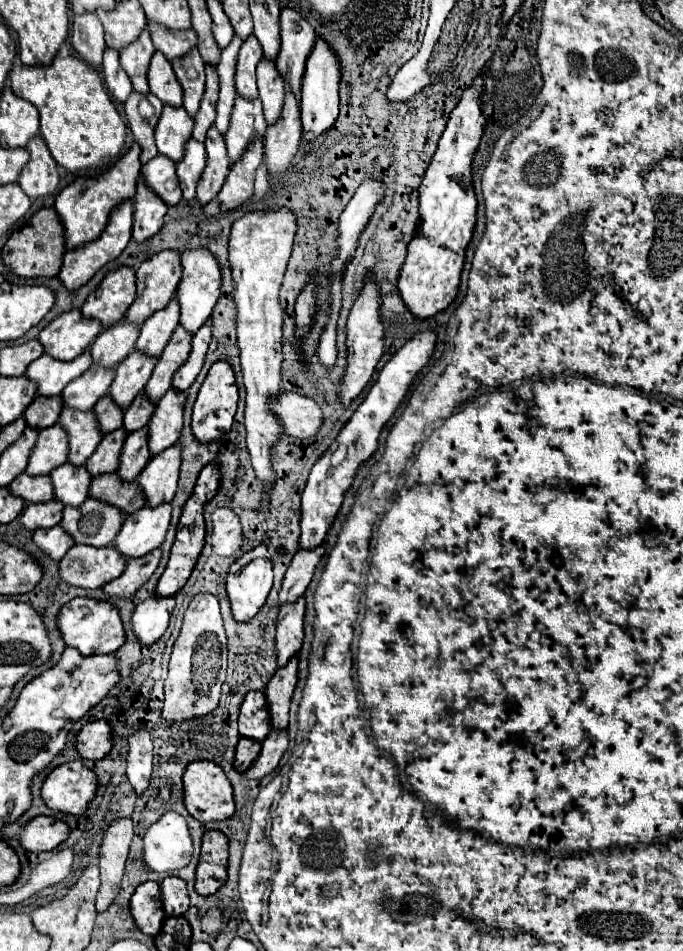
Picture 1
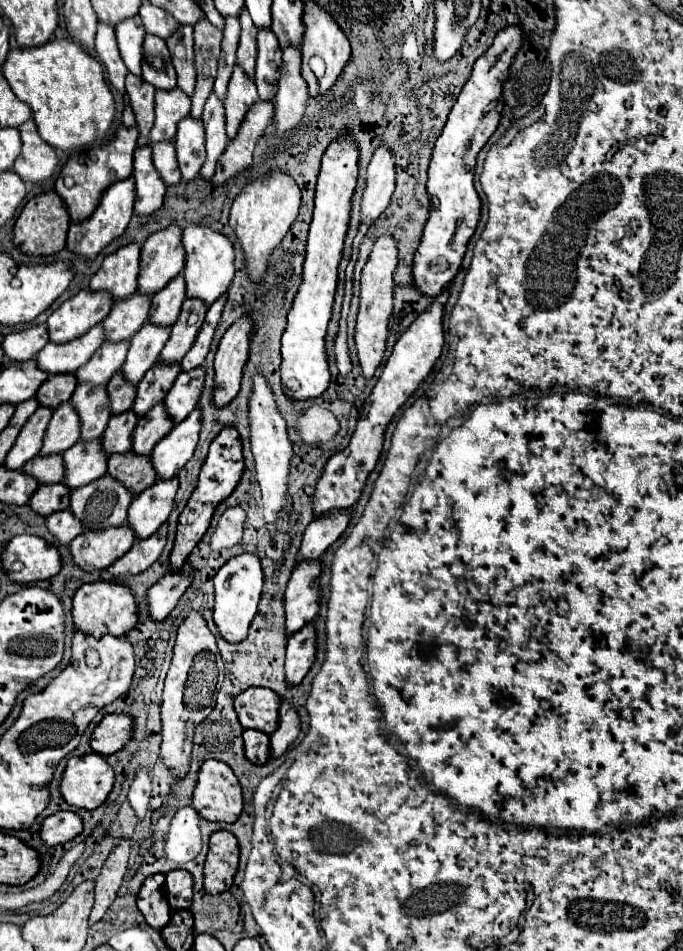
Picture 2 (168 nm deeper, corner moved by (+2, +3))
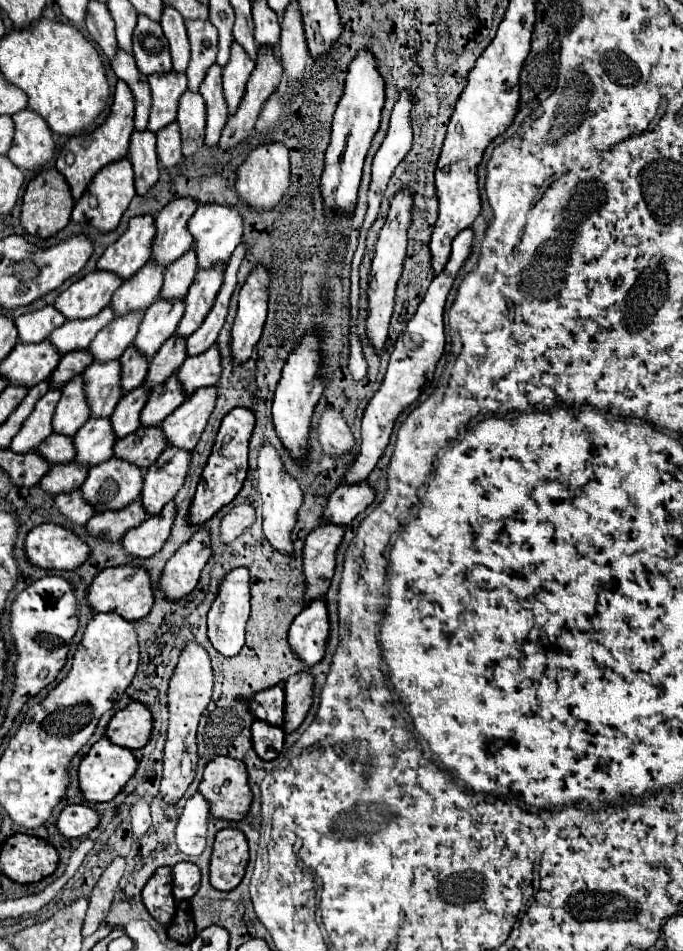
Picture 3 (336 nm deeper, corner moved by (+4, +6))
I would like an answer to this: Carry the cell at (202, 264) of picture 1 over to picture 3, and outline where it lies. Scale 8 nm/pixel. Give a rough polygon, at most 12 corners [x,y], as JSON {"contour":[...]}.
{"contour":[[199,206],[187,224],[197,266],[227,264],[241,244],[237,210]]}

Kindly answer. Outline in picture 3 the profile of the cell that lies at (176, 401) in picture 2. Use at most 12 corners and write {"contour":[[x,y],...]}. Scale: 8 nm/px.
{"contour":[[217,346],[187,358],[177,370],[185,396],[215,386],[221,374]]}

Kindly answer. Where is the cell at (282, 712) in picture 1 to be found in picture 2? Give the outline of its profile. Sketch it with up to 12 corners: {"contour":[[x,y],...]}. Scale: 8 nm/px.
{"contour":[[307,623],[287,643],[285,675],[301,683],[315,663],[315,625]]}

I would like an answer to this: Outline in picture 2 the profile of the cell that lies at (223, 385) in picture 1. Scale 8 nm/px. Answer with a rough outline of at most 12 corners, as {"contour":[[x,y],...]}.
{"contour":[[243,315],[215,355],[215,405],[237,393],[253,321]]}

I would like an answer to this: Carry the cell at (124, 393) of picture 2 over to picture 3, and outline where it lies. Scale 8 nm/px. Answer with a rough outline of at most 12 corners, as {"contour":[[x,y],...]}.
{"contour":[[129,346],[121,354],[121,390],[145,382],[149,362]]}

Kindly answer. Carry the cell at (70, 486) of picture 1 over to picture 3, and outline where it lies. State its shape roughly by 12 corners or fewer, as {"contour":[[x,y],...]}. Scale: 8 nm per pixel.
{"contour":[[89,418],[73,436],[75,462],[97,466],[117,442],[109,418]]}

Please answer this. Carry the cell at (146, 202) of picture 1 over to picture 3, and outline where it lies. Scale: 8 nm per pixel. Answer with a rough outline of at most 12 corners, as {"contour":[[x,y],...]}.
{"contour":[[155,134],[131,136],[135,188],[145,196],[159,180]]}

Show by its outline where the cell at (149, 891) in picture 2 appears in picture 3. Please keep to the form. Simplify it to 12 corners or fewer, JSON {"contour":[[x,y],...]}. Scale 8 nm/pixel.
{"contour":[[171,868],[145,884],[143,904],[159,924],[175,914]]}

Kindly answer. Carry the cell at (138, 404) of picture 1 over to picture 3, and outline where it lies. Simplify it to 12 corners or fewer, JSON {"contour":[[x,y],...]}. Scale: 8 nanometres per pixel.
{"contour":[[171,336],[149,362],[145,386],[171,378],[185,362],[185,340]]}

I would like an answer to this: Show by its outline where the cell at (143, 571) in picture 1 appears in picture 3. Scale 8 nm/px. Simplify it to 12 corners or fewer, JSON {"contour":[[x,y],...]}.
{"contour":[[175,504],[147,518],[123,538],[135,558],[157,554],[169,538]]}

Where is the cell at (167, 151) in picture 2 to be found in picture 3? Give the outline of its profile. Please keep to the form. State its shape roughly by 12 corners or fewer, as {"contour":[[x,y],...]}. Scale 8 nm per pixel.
{"contour":[[177,122],[157,132],[157,154],[163,168],[181,160]]}

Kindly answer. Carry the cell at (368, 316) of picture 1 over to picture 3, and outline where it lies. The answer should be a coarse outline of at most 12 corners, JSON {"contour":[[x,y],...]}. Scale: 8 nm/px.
{"contour":[[397,192],[369,272],[365,334],[381,352],[413,198]]}

